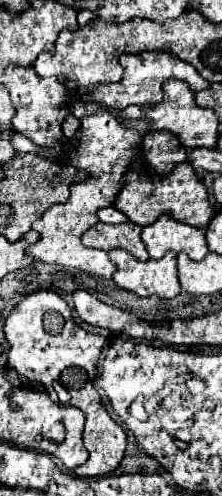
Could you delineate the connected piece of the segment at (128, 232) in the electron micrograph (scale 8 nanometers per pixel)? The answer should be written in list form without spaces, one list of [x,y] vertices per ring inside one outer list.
[[[98,222],[82,234],[82,242],[88,248],[100,248],[106,252],[112,248],[124,248],[138,260],[148,260],[150,256],[140,240],[140,230],[142,226],[134,222],[122,222],[122,224]]]

